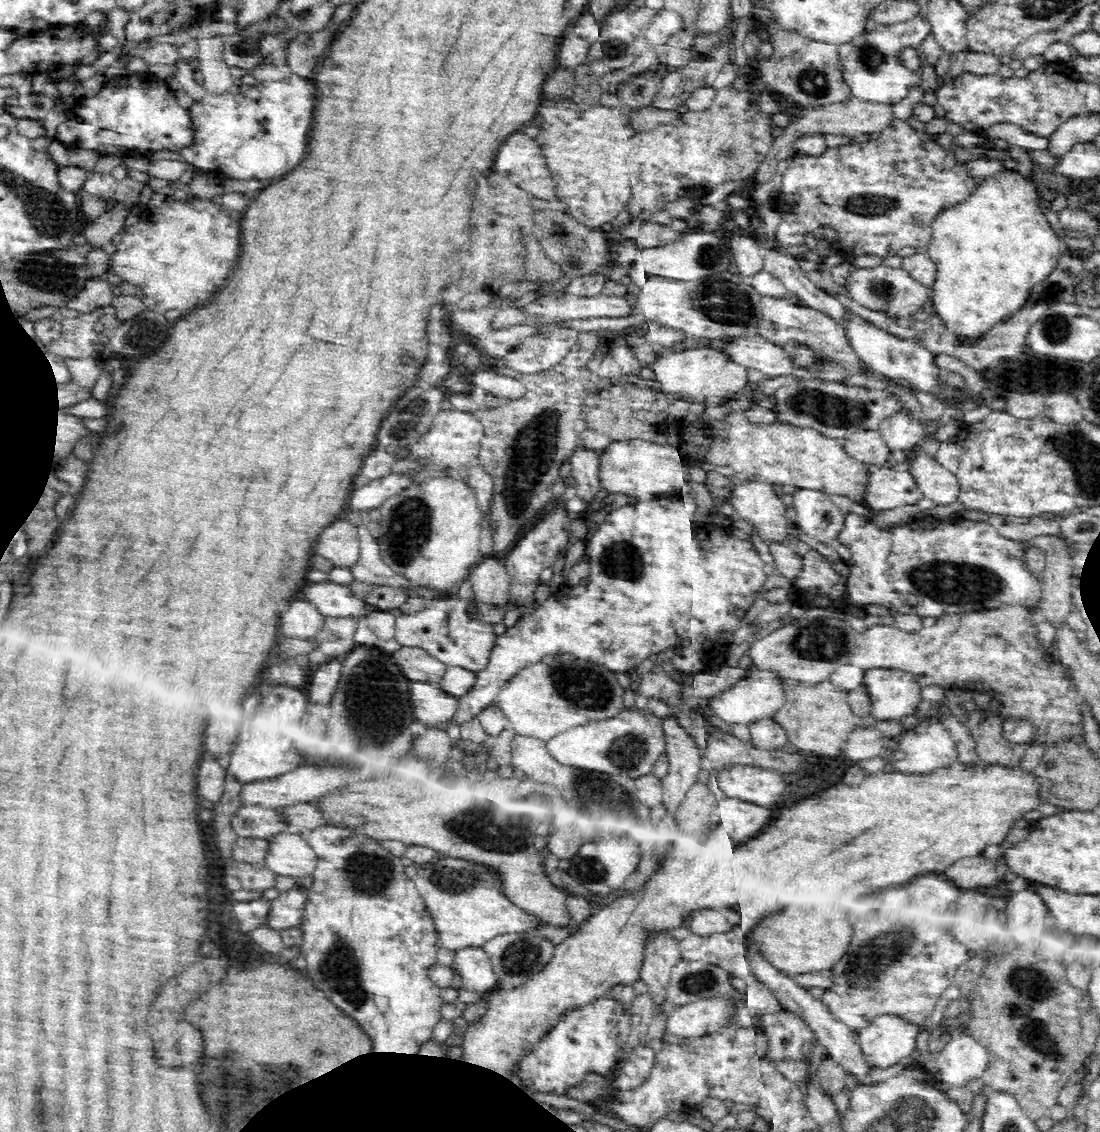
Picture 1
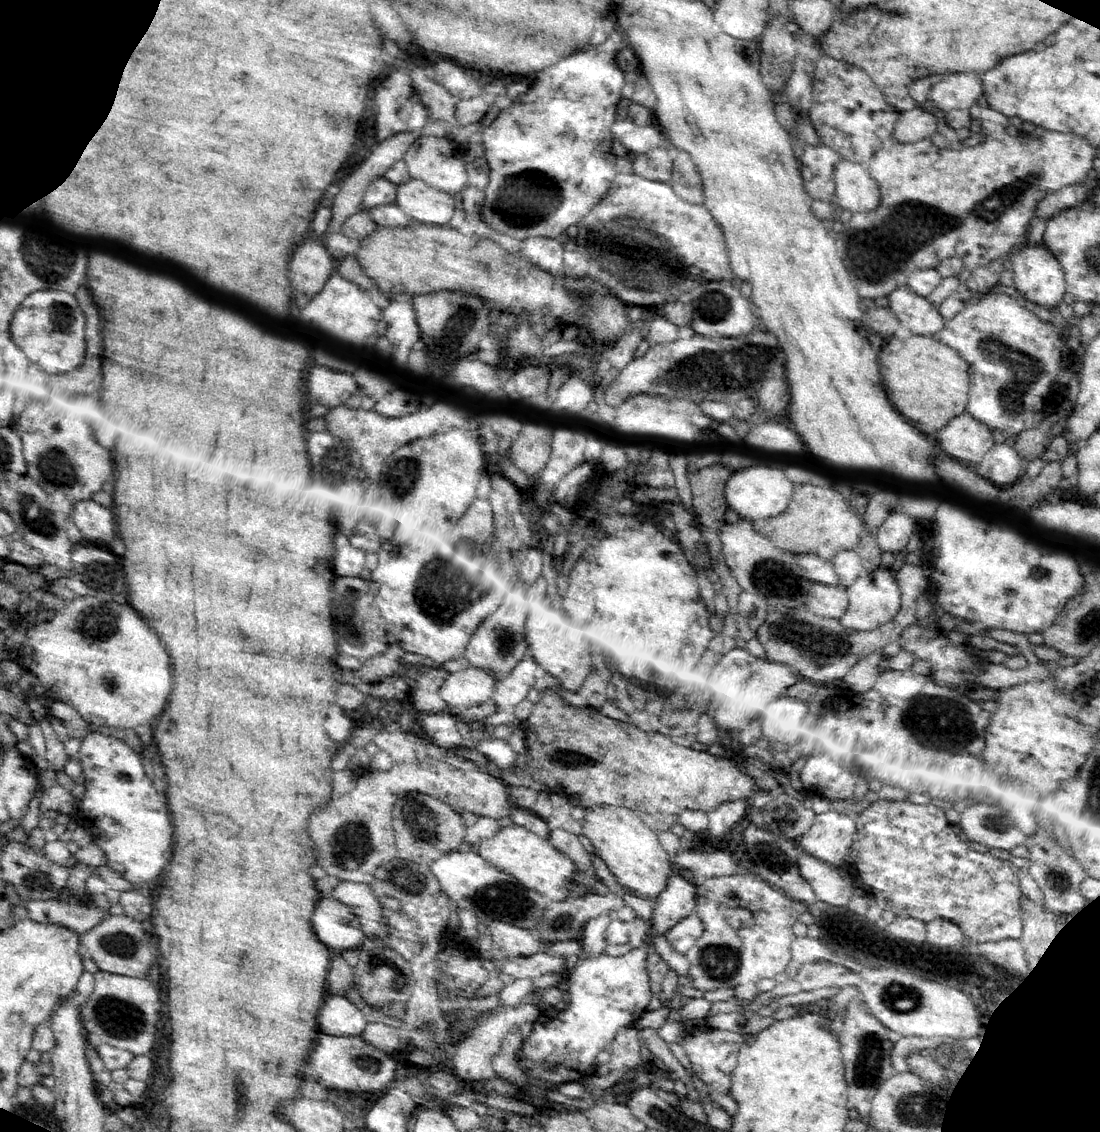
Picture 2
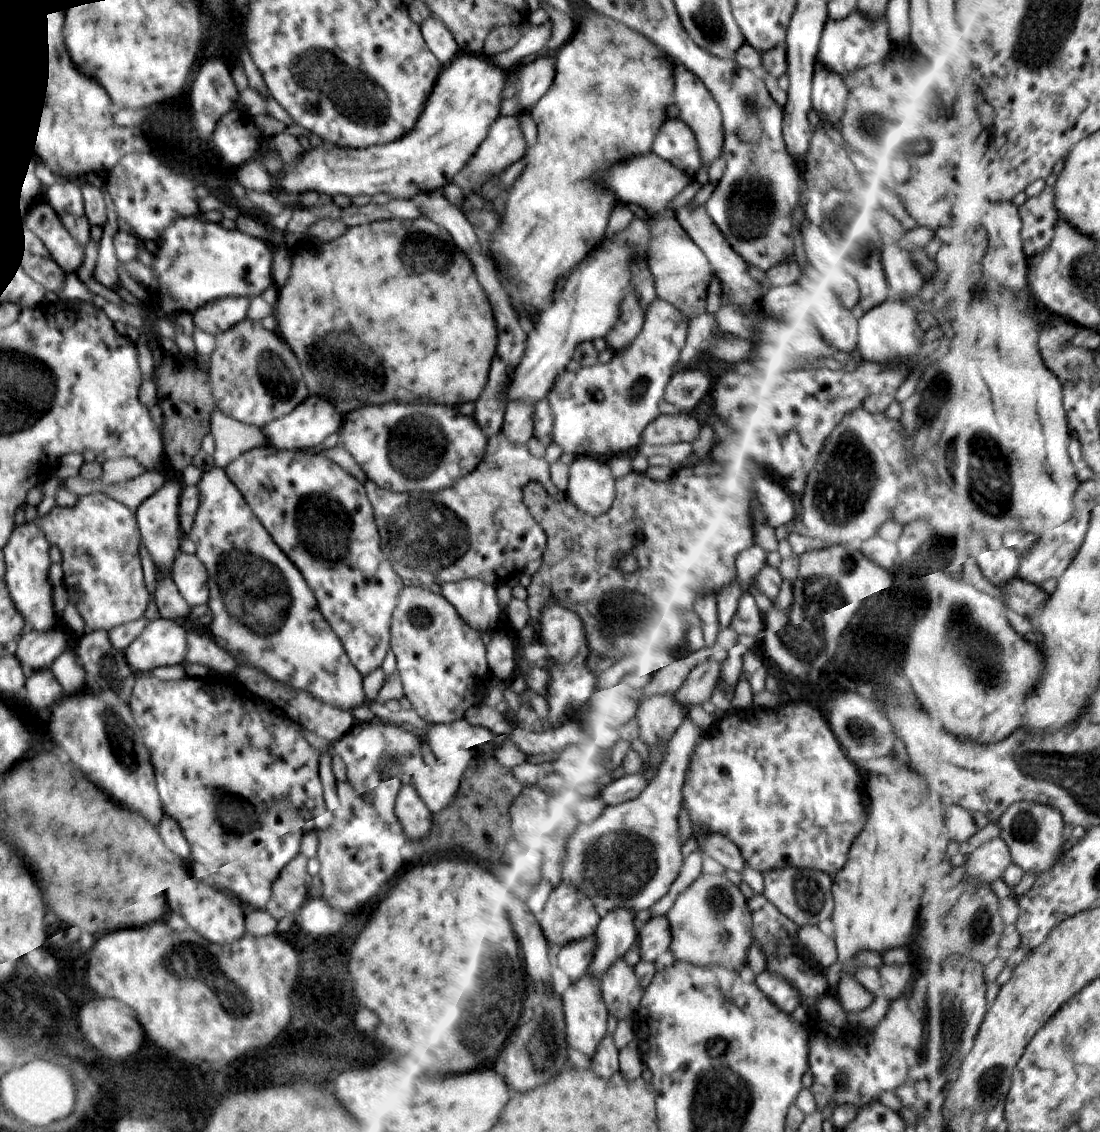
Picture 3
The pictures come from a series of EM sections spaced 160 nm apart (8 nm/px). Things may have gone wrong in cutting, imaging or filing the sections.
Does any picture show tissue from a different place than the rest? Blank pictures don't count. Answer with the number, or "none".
3

